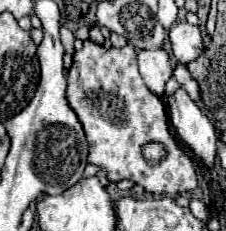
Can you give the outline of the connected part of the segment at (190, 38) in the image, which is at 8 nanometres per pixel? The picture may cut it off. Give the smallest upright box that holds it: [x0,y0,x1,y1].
[168,21,204,63]

